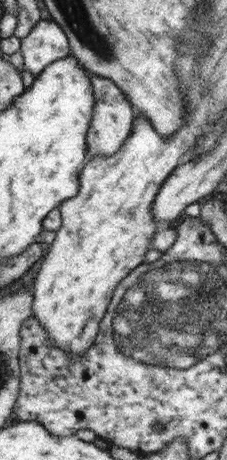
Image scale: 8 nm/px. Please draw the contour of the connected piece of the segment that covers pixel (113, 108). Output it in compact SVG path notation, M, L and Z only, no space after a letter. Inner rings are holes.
M89 74L95 109L88 130L88 152L91 158L107 158L115 154L131 133L135 110L124 93L107 95L107 81L99 83L101 76Z

